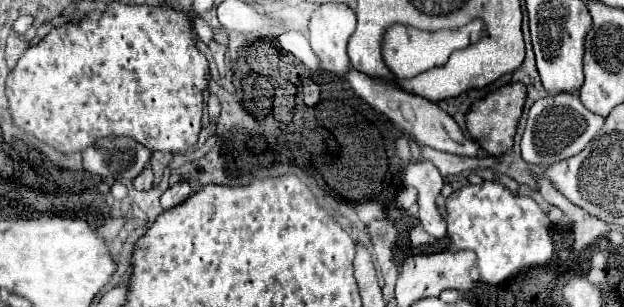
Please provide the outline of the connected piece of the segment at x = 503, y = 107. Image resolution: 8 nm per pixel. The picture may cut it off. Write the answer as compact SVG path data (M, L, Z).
M512 82L506 84L490 94L486 94L486 98L476 100L470 108L470 112L466 114L466 126L468 132L474 140L478 140L478 144L492 156L502 156L506 150L512 148L514 144L514 134L516 134L516 126L518 120L522 116L526 104L526 86L520 82Z

